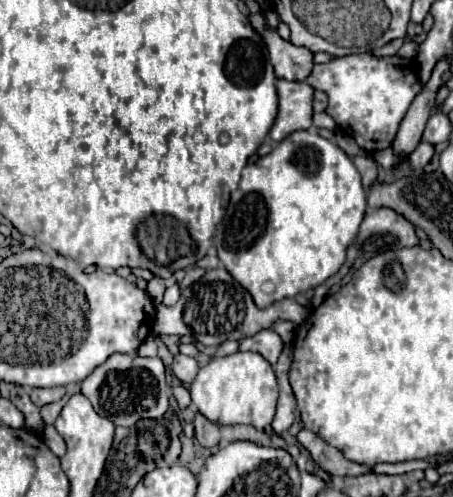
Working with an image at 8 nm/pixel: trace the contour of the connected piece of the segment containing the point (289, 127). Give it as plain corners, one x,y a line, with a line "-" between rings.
276,79
276,91
278,91
278,117
270,129
272,141
282,141
286,135
294,131
310,129
314,89
304,81
290,83
286,79

